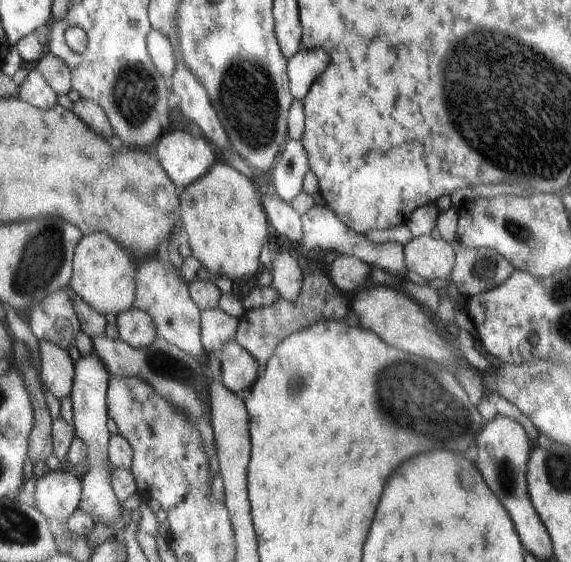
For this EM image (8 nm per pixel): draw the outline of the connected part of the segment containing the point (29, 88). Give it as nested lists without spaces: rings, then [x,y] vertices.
[[[34,67],[30,68],[29,77],[22,85],[20,96],[41,109],[49,110],[59,105],[57,90],[53,89],[47,79]]]

